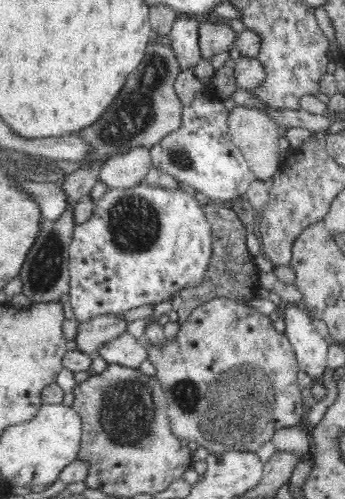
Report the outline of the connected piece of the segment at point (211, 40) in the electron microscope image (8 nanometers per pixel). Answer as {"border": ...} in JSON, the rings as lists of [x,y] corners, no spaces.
{"border":[[[201,18],[201,24],[198,27],[200,36],[200,53],[202,57],[211,60],[215,55],[229,51],[234,44],[237,34],[228,25],[228,21],[220,21],[210,24]]]}

